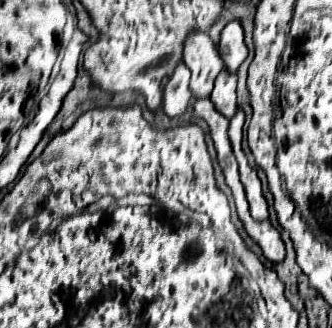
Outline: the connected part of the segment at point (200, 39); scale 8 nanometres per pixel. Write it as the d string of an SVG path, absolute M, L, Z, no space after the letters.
M195 32L187 38L183 62L191 70L189 90L193 98L209 98L217 74L225 68L209 34Z

